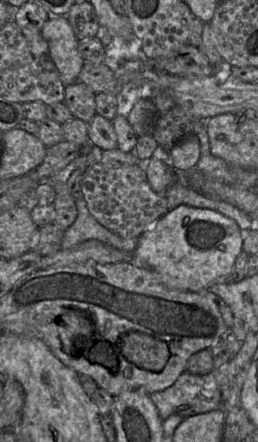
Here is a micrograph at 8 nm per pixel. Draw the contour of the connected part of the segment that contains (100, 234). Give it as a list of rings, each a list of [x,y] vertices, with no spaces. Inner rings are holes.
[[[81,192],[75,198],[75,203],[77,218],[64,232],[61,249],[69,249],[88,240],[97,240],[125,253],[134,253],[138,238],[122,238],[102,226],[90,214]]]

